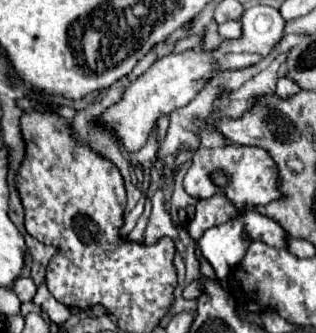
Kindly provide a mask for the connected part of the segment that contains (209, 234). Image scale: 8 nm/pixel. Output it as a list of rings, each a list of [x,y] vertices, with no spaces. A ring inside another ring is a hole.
[[[245,212],[245,214],[239,214],[237,218],[231,218],[229,222],[221,224],[221,226],[215,226],[215,228],[207,230],[197,240],[197,246],[199,246],[201,254],[203,254],[203,258],[213,266],[217,276],[225,278],[233,270],[233,266],[237,266],[243,260],[243,256],[245,256],[245,252],[247,252],[251,242],[261,240],[261,242],[265,242],[269,246],[285,248],[285,234],[287,232],[273,218],[257,214],[257,212]]]

